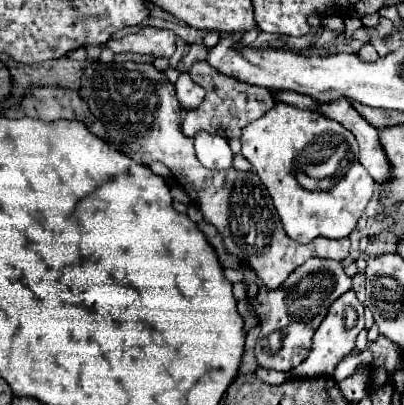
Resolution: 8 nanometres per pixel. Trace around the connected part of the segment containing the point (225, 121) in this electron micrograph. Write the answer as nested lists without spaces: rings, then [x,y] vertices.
[[[195,61],[189,71],[191,79],[195,83],[199,83],[207,95],[203,99],[203,103],[191,111],[187,111],[185,119],[183,119],[183,133],[187,137],[195,137],[197,131],[209,131],[209,133],[217,133],[225,139],[229,137],[239,137],[241,129],[263,117],[275,103],[271,99],[271,91],[263,89],[263,87],[255,87],[255,85],[245,85],[243,81],[237,81],[233,77],[225,77],[223,73],[217,73],[217,69],[213,69],[207,61]]]

